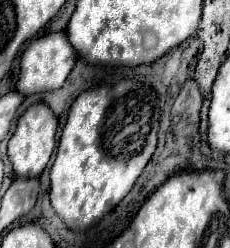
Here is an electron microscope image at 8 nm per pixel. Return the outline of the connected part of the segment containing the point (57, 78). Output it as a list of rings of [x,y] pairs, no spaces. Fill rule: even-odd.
[[[54,32],[54,34],[40,36],[40,38],[32,40],[22,54],[20,80],[18,80],[16,88],[24,96],[36,94],[36,92],[46,92],[46,90],[56,90],[64,84],[64,80],[70,74],[74,64],[76,64],[76,50],[68,42],[66,32]]]

